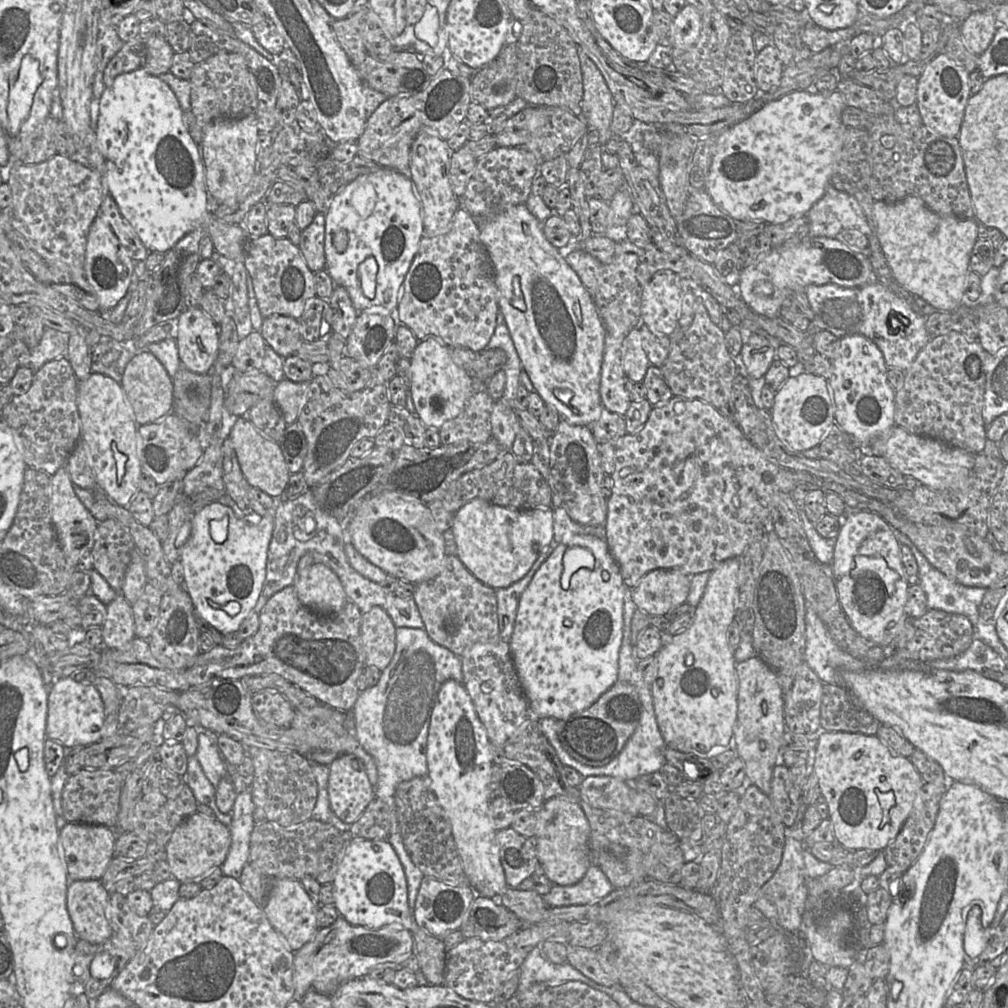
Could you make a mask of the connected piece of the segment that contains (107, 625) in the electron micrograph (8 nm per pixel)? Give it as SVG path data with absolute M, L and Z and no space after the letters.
M121 594L107 605L102 635L105 648L116 650L123 649L136 638L132 604Z

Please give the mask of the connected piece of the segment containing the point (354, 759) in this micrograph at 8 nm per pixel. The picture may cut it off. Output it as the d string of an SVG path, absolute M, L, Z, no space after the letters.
M341 754L329 765L328 797L334 814L343 822L355 823L375 796L365 766L360 758L353 754Z

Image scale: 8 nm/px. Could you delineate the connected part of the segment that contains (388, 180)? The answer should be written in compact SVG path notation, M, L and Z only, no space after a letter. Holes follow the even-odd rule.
M390 168L360 175L331 198L325 214L325 269L335 285L347 290L359 313L372 307L384 307L391 312L397 309L399 290L418 252L423 233L421 203L407 175ZM338 230L346 231L348 236L348 245L343 252L338 252L332 243L333 234Z

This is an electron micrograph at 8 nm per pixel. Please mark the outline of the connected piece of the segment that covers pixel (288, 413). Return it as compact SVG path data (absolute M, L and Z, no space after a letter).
M281 380L275 386L273 401L281 411L287 425L297 421L304 407L310 387L310 381L292 382Z

